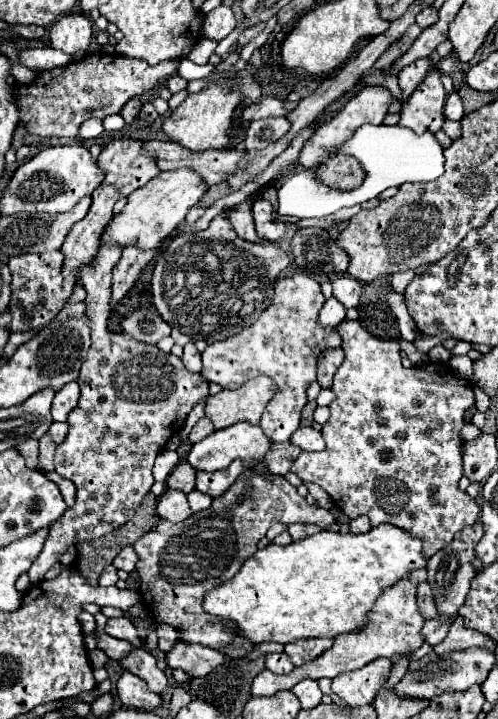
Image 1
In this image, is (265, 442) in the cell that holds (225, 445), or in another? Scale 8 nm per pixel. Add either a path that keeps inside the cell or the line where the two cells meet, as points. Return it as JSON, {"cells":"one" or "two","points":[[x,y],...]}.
{"cells":"one","points":[[245,439]]}

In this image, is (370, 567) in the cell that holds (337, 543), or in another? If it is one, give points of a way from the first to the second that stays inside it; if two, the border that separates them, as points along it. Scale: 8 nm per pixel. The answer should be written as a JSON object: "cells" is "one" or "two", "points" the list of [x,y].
{"cells":"one","points":[[339,543],[345,564]]}

